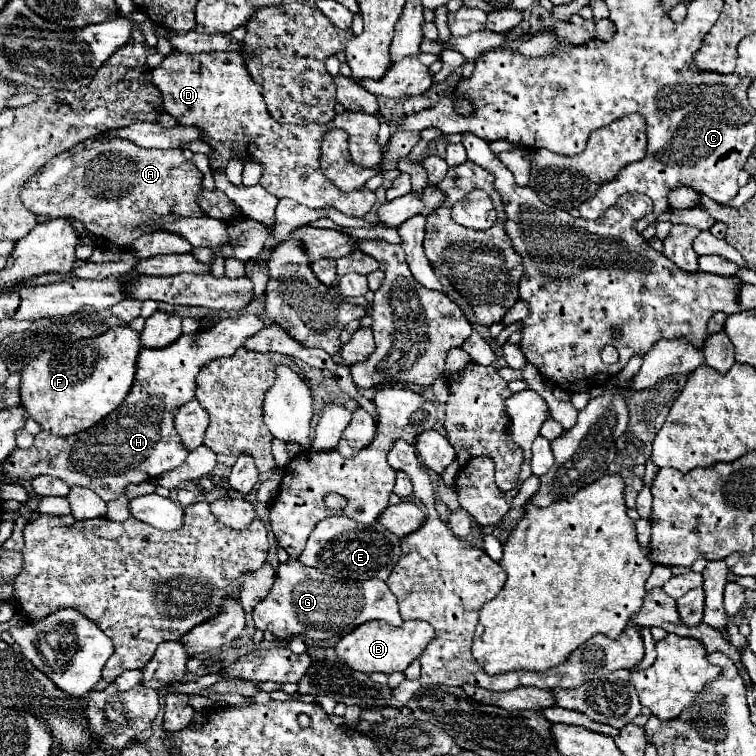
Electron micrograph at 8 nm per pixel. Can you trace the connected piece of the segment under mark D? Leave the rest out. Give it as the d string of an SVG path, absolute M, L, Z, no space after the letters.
M170 53L164 61L152 69L152 83L164 95L164 109L180 121L180 125L198 125L204 129L204 141L216 151L216 159L210 157L212 169L224 169L230 155L236 153L244 161L256 159L264 165L260 185L276 197L290 197L312 209L334 207L350 217L364 217L374 205L376 195L368 189L354 193L342 193L332 187L320 171L318 153L322 133L326 129L346 129L350 141L350 157L362 167L374 167L380 163L378 129L380 123L374 115L344 111L338 113L328 125L280 125L268 113L262 87L254 83L246 69L242 53Z

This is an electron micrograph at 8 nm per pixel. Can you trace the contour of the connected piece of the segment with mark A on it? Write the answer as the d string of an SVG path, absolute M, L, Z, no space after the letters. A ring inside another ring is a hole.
M92 137L76 147L60 153L50 159L26 185L22 191L22 203L40 217L46 215L66 215L84 223L88 231L96 237L102 237L108 243L116 243L120 247L130 245L130 241L138 239L146 229L140 229L140 223L156 217L156 215L182 215L182 217L198 217L204 215L198 209L196 195L202 187L202 173L196 165L184 157L182 149L146 149L134 145L128 139L120 137Z

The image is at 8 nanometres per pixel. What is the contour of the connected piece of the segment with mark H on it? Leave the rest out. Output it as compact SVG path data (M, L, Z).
M240 315L220 319L216 325L196 331L192 335L180 335L172 345L162 349L142 349L136 363L136 379L132 391L122 405L102 419L98 425L84 433L58 437L46 431L38 433L34 445L28 451L14 449L4 461L4 473L8 479L32 479L38 475L54 475L72 485L82 485L98 493L104 501L114 501L124 495L124 487L130 483L142 483L154 479L186 459L186 449L174 433L176 411L194 401L196 375L202 365L230 357L244 345L244 339L258 333L264 321L258 315Z

